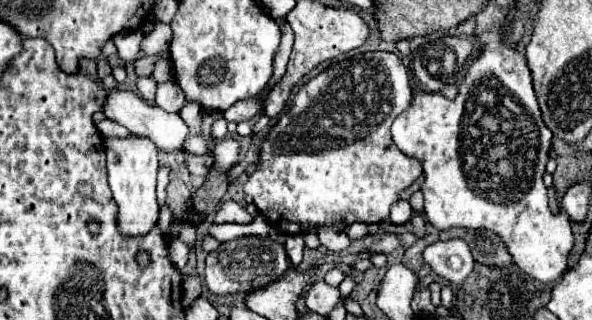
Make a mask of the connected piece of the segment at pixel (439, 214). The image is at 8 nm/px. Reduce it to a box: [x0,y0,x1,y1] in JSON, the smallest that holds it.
[392,28,574,284]

